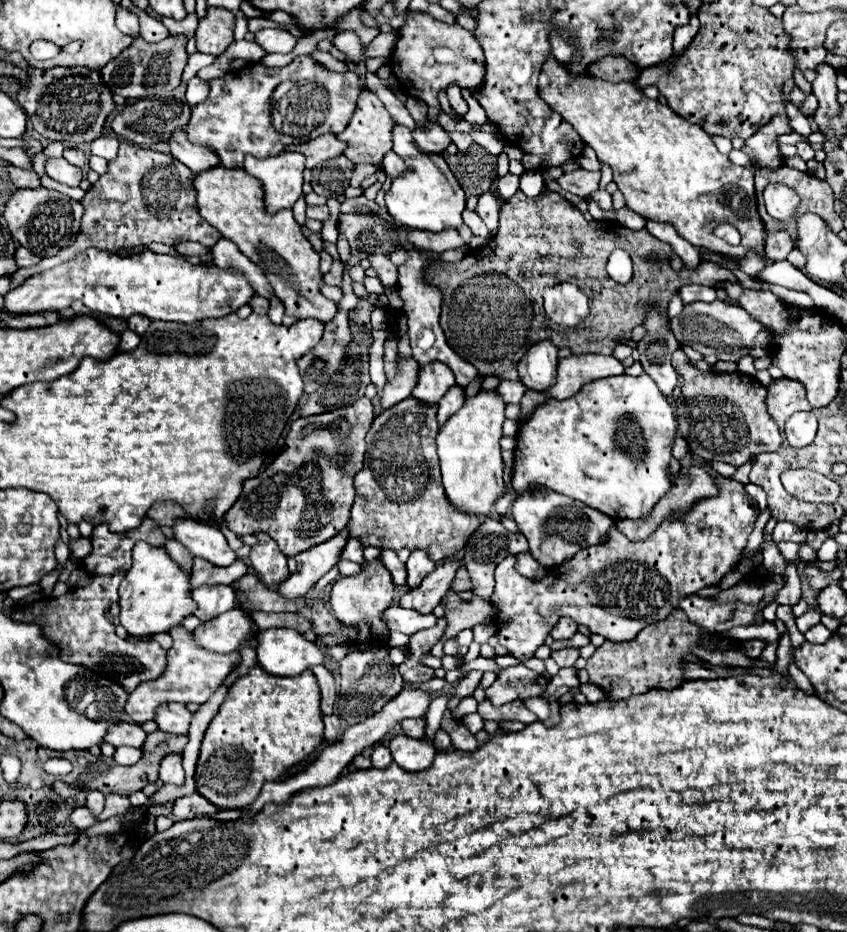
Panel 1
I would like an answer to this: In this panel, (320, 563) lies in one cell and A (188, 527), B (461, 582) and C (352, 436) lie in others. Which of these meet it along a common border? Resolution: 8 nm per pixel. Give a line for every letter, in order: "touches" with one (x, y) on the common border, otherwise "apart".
A: apart
B: apart
C: touches (322, 542)

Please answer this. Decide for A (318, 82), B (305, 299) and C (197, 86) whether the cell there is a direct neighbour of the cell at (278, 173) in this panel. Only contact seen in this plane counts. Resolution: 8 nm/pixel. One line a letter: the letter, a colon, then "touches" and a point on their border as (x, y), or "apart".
A: touches (259, 157)
B: touches (263, 193)
C: apart

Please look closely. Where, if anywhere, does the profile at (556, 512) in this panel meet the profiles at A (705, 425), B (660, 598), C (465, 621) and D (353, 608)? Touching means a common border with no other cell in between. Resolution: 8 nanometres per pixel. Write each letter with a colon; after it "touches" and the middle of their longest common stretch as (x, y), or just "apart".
A: apart
B: touches (582, 548)
C: apart
D: apart

